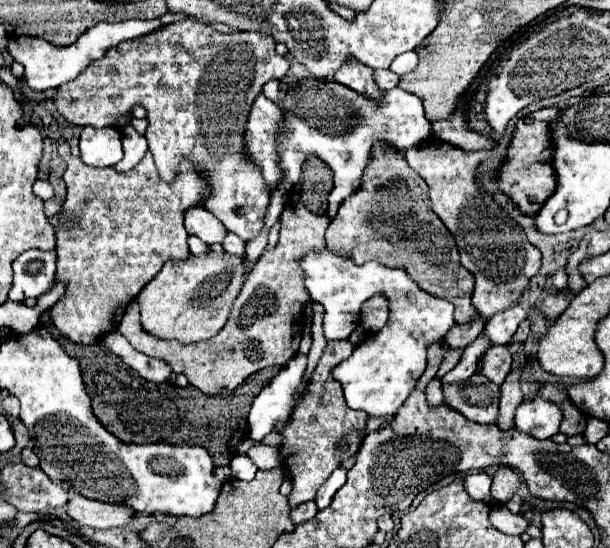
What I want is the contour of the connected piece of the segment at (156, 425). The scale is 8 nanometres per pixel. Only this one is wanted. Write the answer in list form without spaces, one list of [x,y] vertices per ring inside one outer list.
[[[53,331],[57,341],[61,343],[61,347],[79,361],[81,371],[83,371],[83,381],[85,381],[85,389],[87,395],[91,397],[91,407],[95,417],[101,421],[101,425],[105,429],[109,429],[117,439],[121,439],[123,443],[173,443],[173,445],[203,445],[213,461],[217,465],[227,465],[231,461],[231,457],[237,453],[237,445],[247,439],[247,413],[249,407],[253,403],[253,399],[259,395],[259,391],[279,373],[279,367],[269,367],[265,371],[253,373],[241,387],[237,387],[233,393],[223,391],[219,395],[203,395],[201,391],[197,391],[193,385],[181,389],[177,385],[171,385],[169,381],[157,385],[157,383],[149,383],[145,379],[141,379],[141,375],[137,375],[131,367],[127,367],[117,355],[113,355],[109,349],[105,349],[103,345],[95,343],[95,345],[77,345],[73,341],[69,341],[65,335],[59,335],[59,331]]]

